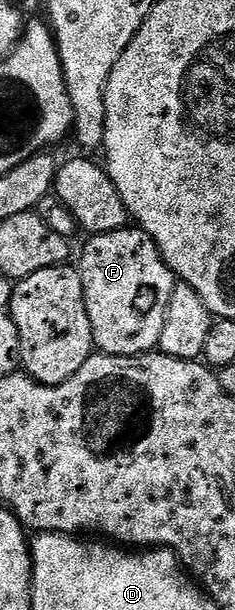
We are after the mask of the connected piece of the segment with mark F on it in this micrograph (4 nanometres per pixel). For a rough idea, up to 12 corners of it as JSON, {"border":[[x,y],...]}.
{"border":[[149,233],[86,240],[94,346],[154,352],[175,274]]}

